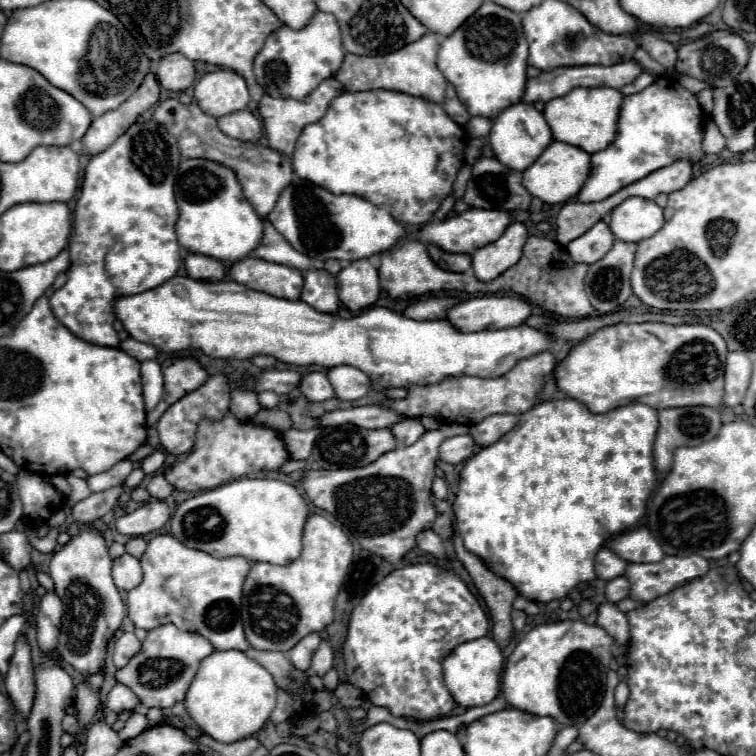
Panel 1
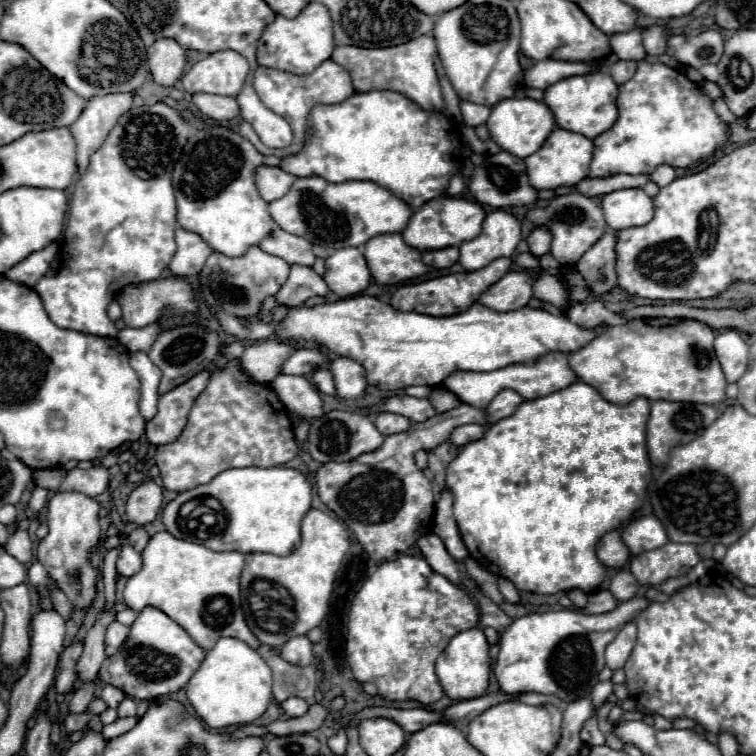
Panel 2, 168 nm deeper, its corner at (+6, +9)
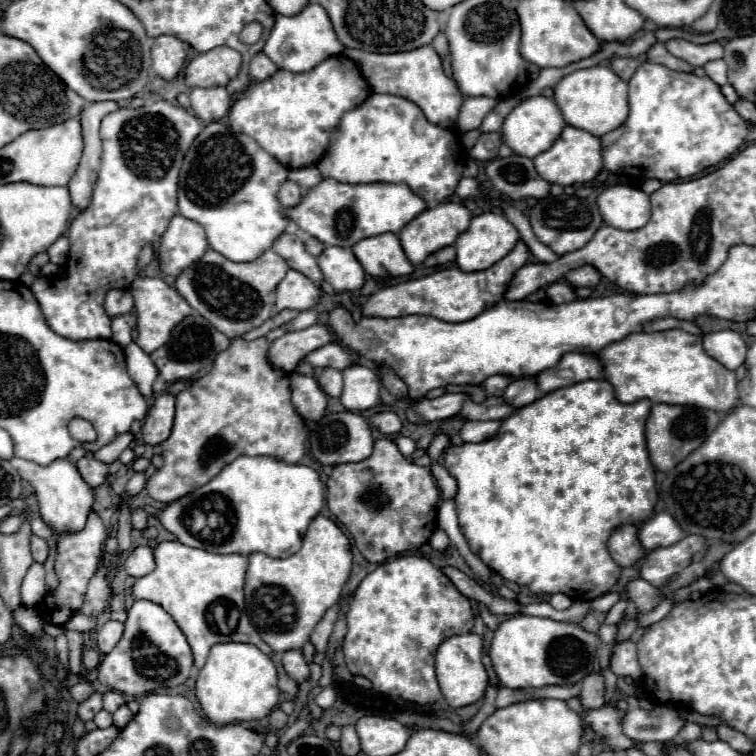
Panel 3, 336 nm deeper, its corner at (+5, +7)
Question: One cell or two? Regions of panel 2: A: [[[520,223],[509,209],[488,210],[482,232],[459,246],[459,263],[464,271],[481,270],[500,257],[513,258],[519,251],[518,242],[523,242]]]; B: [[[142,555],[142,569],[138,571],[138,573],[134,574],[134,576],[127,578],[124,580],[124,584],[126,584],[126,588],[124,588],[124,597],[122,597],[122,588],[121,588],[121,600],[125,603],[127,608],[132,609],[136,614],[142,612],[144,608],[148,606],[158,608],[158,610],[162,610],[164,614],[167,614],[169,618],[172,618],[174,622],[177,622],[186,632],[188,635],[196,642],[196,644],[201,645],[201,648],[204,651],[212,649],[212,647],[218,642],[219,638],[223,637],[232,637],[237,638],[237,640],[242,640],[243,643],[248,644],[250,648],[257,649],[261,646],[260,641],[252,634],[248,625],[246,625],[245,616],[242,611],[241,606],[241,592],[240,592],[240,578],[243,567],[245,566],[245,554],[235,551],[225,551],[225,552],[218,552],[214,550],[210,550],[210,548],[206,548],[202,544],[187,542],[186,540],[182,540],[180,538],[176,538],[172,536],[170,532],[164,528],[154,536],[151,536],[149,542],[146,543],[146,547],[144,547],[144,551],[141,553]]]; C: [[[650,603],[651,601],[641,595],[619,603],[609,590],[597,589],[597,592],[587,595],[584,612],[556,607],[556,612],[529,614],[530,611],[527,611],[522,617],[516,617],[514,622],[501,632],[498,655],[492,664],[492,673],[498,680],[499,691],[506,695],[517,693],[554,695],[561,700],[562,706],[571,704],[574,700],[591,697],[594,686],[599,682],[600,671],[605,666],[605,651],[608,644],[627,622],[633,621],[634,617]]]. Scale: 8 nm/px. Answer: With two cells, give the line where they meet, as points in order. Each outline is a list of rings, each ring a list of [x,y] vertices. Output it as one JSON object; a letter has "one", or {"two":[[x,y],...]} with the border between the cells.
{"A":"one","B":"one","C":{"two":[[619,603],[610,611],[603,613],[592,614],[584,612]]}}

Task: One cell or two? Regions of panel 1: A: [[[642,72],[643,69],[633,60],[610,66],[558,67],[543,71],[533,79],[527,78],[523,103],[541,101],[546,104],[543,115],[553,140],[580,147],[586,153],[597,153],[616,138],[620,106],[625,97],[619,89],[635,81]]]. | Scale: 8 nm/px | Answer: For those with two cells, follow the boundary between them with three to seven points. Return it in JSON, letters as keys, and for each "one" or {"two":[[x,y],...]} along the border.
{"A":{"two":[[618,89],[611,86],[575,86],[562,96],[552,98],[545,103]]}}

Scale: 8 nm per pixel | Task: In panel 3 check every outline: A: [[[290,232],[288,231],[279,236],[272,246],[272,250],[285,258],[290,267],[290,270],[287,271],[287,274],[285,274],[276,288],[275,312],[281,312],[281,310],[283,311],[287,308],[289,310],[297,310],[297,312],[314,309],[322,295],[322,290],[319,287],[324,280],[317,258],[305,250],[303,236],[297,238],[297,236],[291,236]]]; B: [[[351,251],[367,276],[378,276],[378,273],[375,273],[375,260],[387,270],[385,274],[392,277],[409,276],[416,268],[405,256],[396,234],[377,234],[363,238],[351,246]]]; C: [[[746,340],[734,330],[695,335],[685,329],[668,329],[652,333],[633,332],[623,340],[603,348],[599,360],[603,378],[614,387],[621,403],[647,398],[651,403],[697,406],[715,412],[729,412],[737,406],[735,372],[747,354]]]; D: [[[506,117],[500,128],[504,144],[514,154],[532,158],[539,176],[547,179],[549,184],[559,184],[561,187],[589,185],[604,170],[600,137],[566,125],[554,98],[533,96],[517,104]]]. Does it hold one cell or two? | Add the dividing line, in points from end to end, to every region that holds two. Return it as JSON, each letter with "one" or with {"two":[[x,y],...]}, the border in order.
{"A":{"two":[[290,269],[296,269],[319,286]]},"B":"one","C":{"two":[[702,335],[702,348],[713,358],[732,370]]},"D":{"two":[[566,125],[552,144],[533,159]]}}

